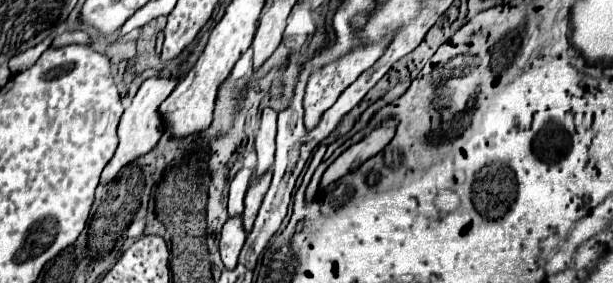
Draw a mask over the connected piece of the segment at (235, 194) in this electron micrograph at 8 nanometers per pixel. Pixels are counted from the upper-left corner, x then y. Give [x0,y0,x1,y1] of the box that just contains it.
[229,167,253,217]

